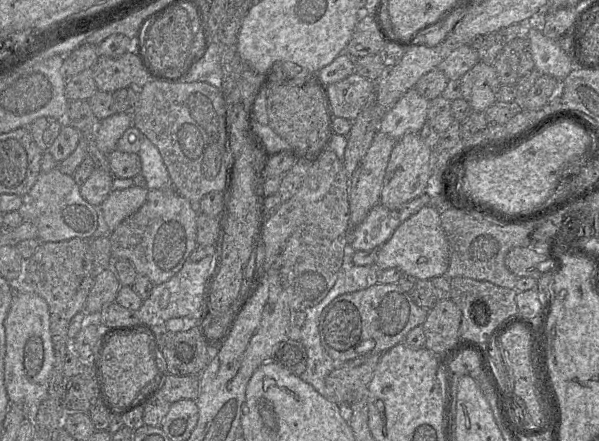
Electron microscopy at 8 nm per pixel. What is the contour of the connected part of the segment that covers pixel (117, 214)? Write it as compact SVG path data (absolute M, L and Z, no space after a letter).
M131 186L112 190L100 205L104 222L113 231L124 219L135 213L146 201L147 187Z

